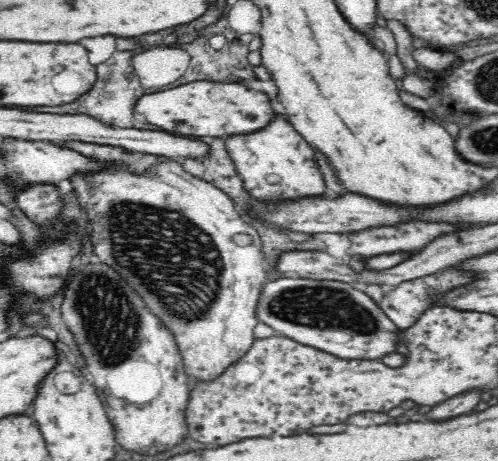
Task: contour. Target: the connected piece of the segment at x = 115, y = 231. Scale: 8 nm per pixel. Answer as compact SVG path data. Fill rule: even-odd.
M88 142L58 144L66 148L76 148L84 156L96 156L98 160L124 160L122 164L128 164L128 168L110 168L108 172L96 176L76 176L72 180L72 186L88 220L104 226L92 228L90 232L94 252L104 264L114 268L134 290L138 290L138 296L146 302L152 314L166 324L180 350L190 384L200 386L222 378L224 372L232 364L240 362L258 340L254 338L254 328L260 322L258 306L266 286L268 270L264 268L266 256L260 236L252 228L252 222L240 212L232 196L224 194L212 182L184 172L180 166L182 162L138 152L126 154L124 148L98 146Z

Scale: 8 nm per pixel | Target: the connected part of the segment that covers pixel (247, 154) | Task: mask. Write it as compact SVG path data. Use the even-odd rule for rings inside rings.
M278 116L268 130L256 132L256 136L232 136L232 140L226 140L228 154L236 164L244 190L248 196L258 200L262 208L300 202L298 198L322 196L326 192L314 150L306 140L300 140L300 134L294 132L292 124L288 124L284 118L286 116Z

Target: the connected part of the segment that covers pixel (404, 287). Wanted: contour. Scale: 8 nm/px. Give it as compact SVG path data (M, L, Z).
M442 270L434 276L426 276L426 278L416 278L412 282L402 282L398 288L392 290L392 294L386 294L382 298L382 308L384 308L384 314L396 324L400 326L402 330L408 330L412 326L418 324L418 320L432 308L432 304L436 304L436 298L444 292L450 292L458 286L464 286L464 284L472 284L476 282L474 274L472 272L458 272L458 270Z

